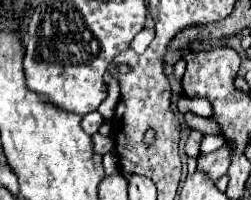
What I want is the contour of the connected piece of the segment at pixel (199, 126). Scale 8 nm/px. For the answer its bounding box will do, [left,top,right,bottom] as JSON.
[184,114,222,134]

